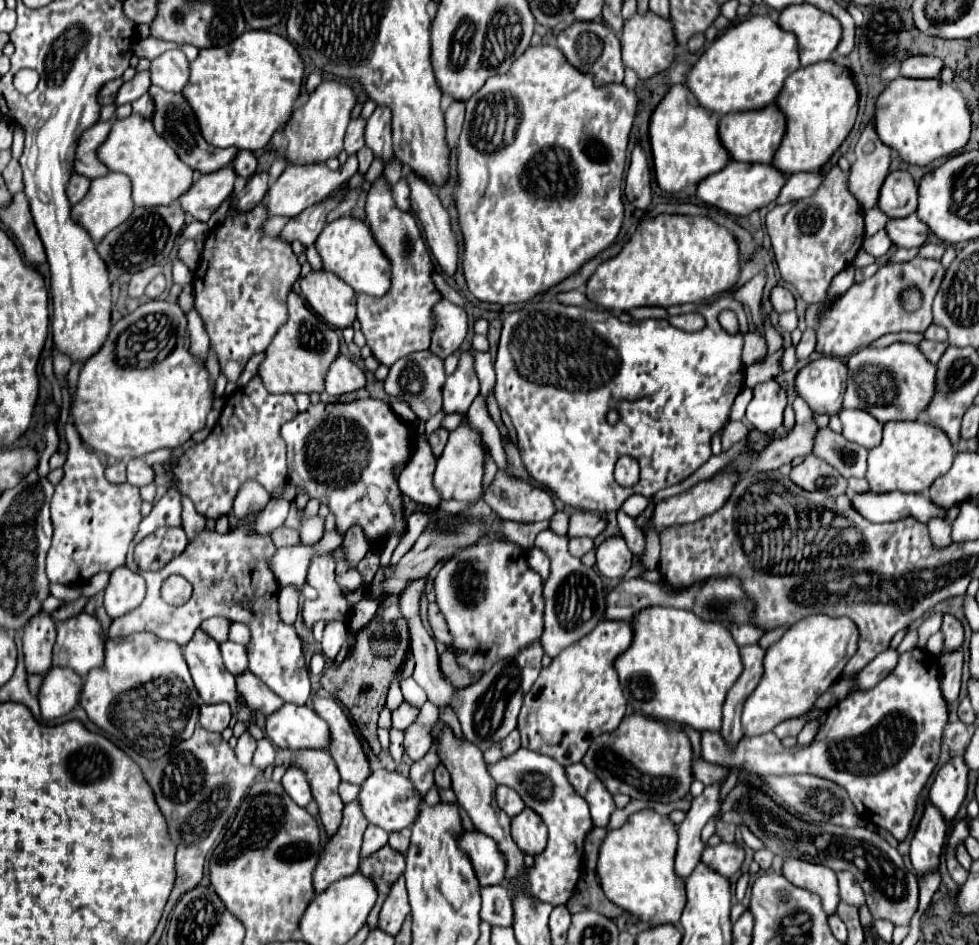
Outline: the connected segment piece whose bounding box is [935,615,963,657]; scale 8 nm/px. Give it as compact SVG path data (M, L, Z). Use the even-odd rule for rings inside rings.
M945 615L943 617L943 625L941 625L941 633L945 637L943 641L943 649L941 653L935 653L935 657L941 657L945 653L953 653L961 647L963 643L963 625L961 621L957 621L953 615Z

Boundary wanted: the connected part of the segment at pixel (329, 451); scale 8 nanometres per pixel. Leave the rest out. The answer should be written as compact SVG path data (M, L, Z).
M355 399L355 401L349 401L349 403L315 403L315 405L309 405L307 411L303 413L297 413L289 423L285 423L281 427L281 437L287 445L287 477L289 477L289 483L297 489L297 493L309 493L309 499L317 499L321 505L327 505L329 511L335 515L335 523L337 523L337 533L345 535L353 525L359 525L365 533L365 539L371 547L381 547L385 543L387 537L391 535L397 535L399 539L405 535L407 531L407 519L405 519L405 507L403 507L403 493L401 489L397 487L397 479L395 479L395 467L399 465L405 465L405 461L411 459L413 455L413 445L415 445L415 439L417 439L417 431L413 427L413 423L405 423L403 419L399 419L391 407L381 401L381 399Z

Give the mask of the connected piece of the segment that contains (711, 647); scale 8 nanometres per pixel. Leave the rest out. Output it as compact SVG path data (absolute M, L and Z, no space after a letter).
M661 605L645 607L639 613L635 613L635 619L631 619L631 627L633 627L633 643L625 653L621 653L615 659L615 669L627 703L643 711L645 715L663 717L675 723L687 723L697 731L705 729L719 731L723 697L743 671L739 647L731 639L731 633L721 623L703 621L691 611L661 607Z

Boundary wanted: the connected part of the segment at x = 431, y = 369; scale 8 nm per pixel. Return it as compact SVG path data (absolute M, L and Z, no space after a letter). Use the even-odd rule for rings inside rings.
M415 351L403 359L399 359L395 365L391 365L389 375L385 379L385 393L409 403L409 407L415 411L415 415L421 421L427 421L431 415L435 415L441 409L441 389L443 389L445 373L443 373L443 361L435 357L431 351Z

